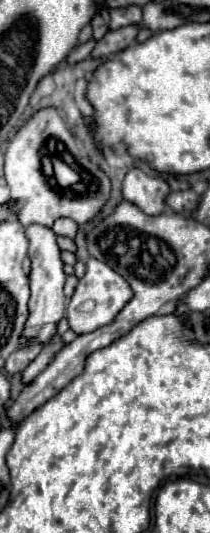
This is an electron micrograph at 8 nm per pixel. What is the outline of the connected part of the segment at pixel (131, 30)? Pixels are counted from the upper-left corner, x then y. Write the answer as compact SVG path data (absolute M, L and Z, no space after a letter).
M129 25L129 27L121 27L115 31L107 31L103 39L97 41L95 49L93 49L93 57L109 57L125 47L131 47L135 43L135 37L139 33L137 25Z

